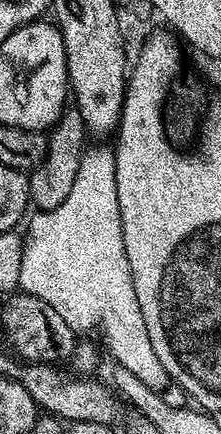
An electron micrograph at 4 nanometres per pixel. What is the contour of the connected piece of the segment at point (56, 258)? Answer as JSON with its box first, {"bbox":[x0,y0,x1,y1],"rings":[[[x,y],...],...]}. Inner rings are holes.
{"bbox":[18,145,169,393],"rings":[[[94,145],[84,150],[72,192],[65,201],[55,209],[34,212],[30,219],[19,267],[18,286],[22,292],[51,305],[77,333],[98,329],[114,362],[129,369],[149,389],[162,393],[169,376],[153,349],[153,341],[149,341],[149,329],[145,329],[125,257],[114,150]]]}

